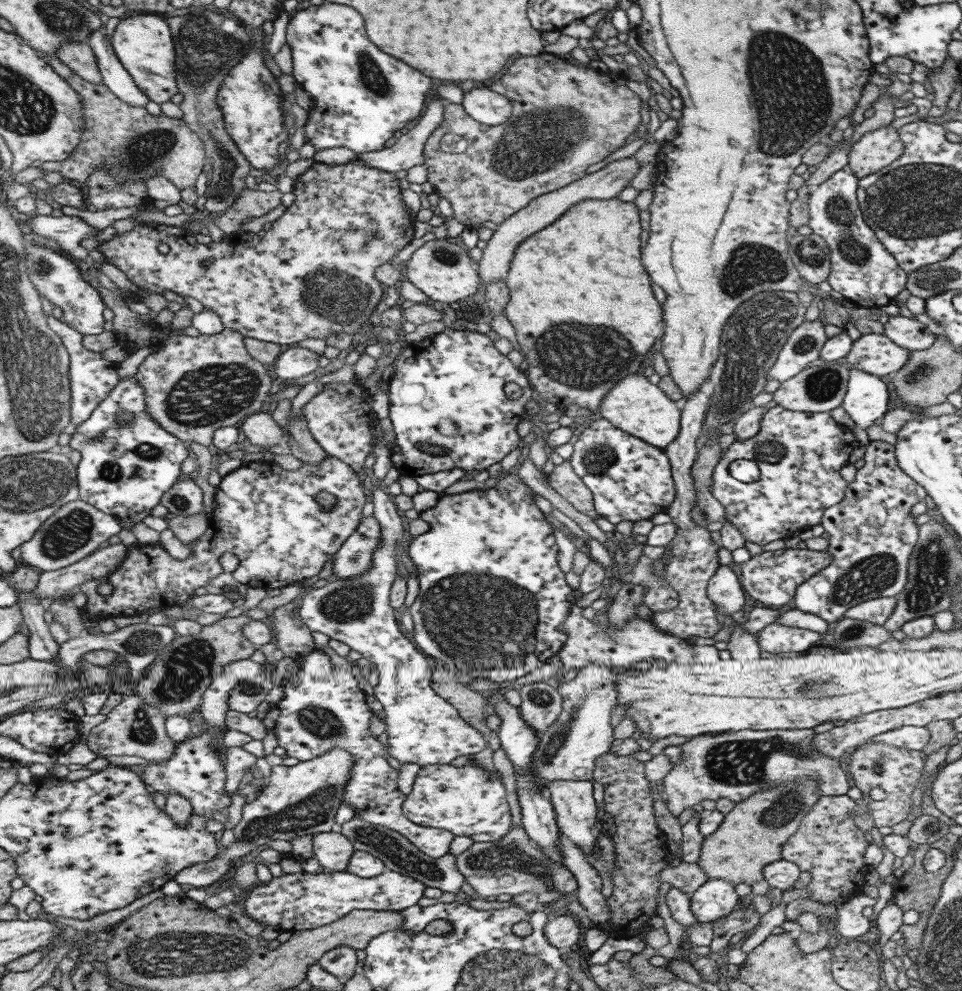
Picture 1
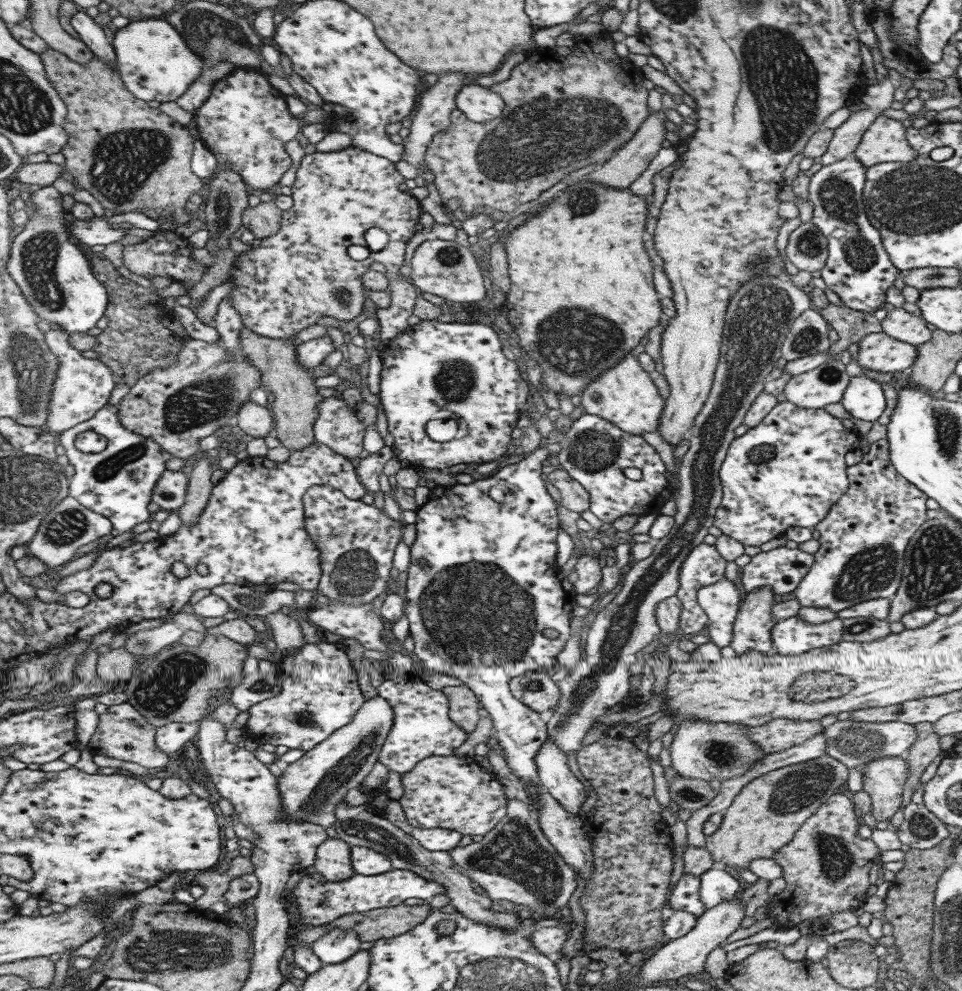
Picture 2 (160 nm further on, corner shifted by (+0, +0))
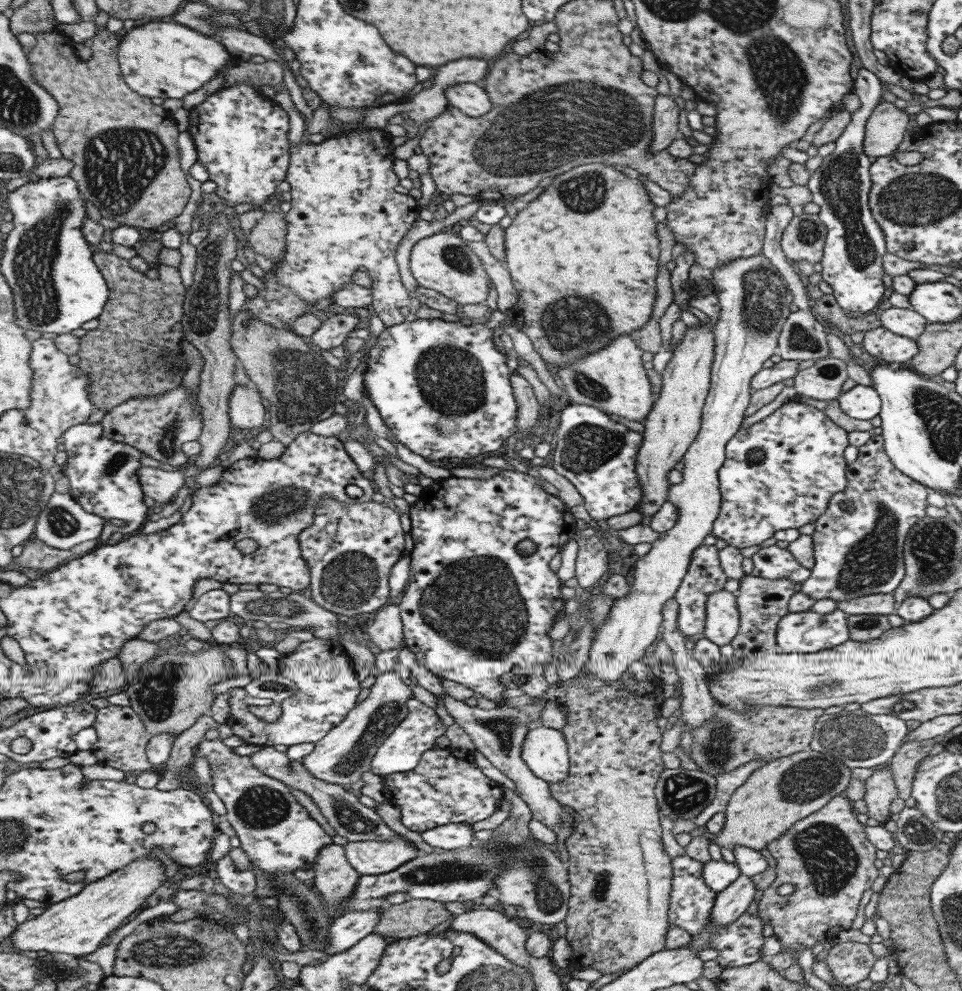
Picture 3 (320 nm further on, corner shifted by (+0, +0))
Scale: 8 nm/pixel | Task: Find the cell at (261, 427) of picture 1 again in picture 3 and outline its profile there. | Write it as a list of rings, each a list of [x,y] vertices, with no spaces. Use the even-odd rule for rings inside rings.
[[[250,384],[247,387],[235,385],[228,396],[228,419],[230,424],[239,428],[264,428],[267,418],[261,396]]]

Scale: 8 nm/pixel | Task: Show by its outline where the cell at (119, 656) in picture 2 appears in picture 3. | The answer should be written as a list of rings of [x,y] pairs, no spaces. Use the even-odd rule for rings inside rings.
[[[133,637],[121,645],[121,650],[116,656],[123,672],[128,676],[137,674],[140,666],[164,649],[162,643],[148,642],[138,637]]]

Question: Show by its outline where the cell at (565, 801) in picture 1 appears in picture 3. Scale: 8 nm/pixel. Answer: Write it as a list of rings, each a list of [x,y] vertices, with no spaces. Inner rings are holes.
[[[532,728],[522,742],[521,760],[527,768],[546,783],[556,783],[566,777],[568,754],[566,742],[553,728]]]

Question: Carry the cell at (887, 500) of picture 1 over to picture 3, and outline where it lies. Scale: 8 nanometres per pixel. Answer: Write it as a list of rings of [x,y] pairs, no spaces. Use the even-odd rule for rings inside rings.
[[[871,435],[869,439],[861,446],[857,447],[857,458],[847,464],[844,469],[844,475],[846,478],[846,485],[841,492],[836,492],[827,503],[825,510],[814,520],[813,532],[810,535],[812,540],[812,557],[813,566],[810,570],[810,575],[807,579],[803,580],[800,585],[800,591],[803,594],[809,596],[814,601],[821,600],[821,598],[831,598],[831,600],[846,601],[852,598],[857,598],[860,596],[870,595],[870,594],[889,594],[895,590],[895,587],[900,583],[900,580],[904,577],[904,562],[902,559],[902,544],[905,540],[907,531],[917,522],[926,521],[925,516],[925,506],[927,502],[925,501],[925,495],[927,490],[926,486],[918,483],[916,480],[905,476],[902,472],[897,471],[891,462],[887,459],[883,448],[883,439],[881,435]]]

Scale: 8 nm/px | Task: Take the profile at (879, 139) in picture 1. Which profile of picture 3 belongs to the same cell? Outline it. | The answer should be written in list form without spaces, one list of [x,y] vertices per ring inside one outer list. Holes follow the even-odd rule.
[[[880,100],[871,111],[865,123],[863,150],[865,156],[875,160],[878,156],[895,157],[897,163],[912,166],[921,162],[923,156],[919,152],[899,151],[898,144],[903,132],[912,124],[912,117],[893,103]]]

